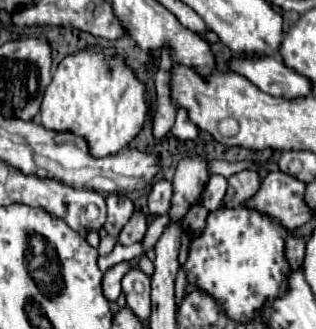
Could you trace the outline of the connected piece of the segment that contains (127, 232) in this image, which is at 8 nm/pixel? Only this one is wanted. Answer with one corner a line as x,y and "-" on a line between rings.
134,210
132,218
128,220
128,224
122,228
120,236
118,236
118,242
122,246
132,246
134,242
140,242
144,238
148,230
148,218
142,210

